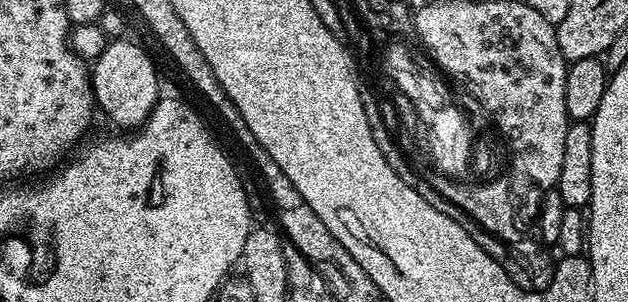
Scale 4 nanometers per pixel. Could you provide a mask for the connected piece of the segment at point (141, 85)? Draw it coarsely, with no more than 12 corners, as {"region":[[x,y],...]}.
{"region":[[108,41],[89,77],[96,107],[139,128],[160,105],[154,60]]}

